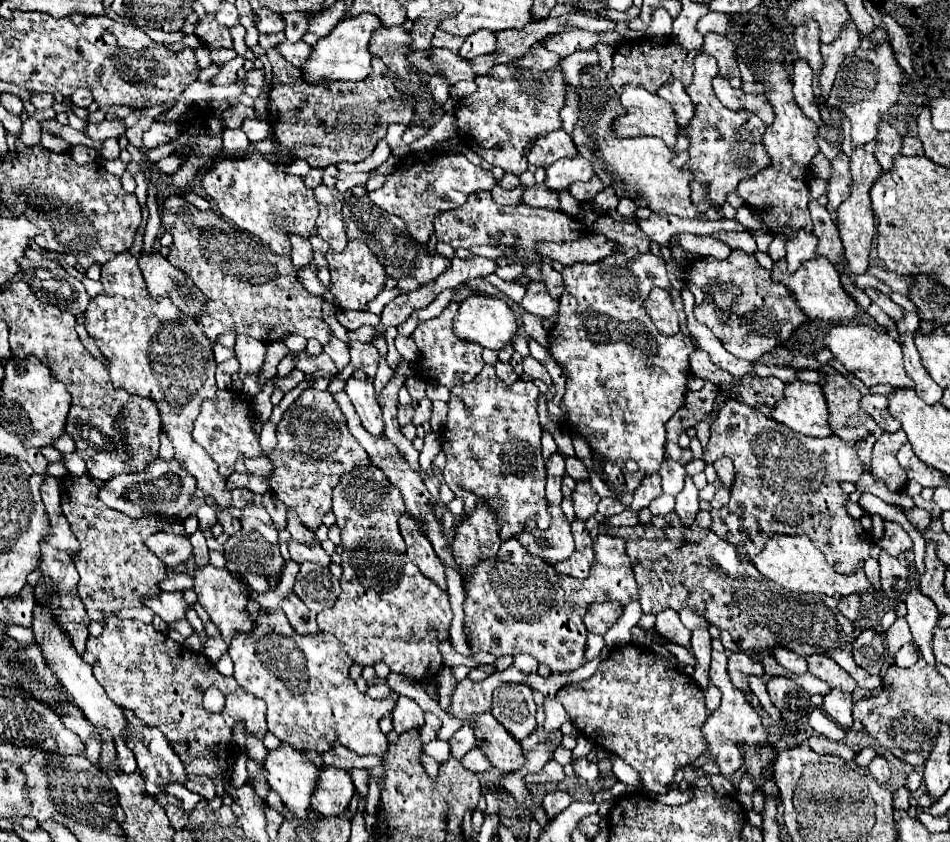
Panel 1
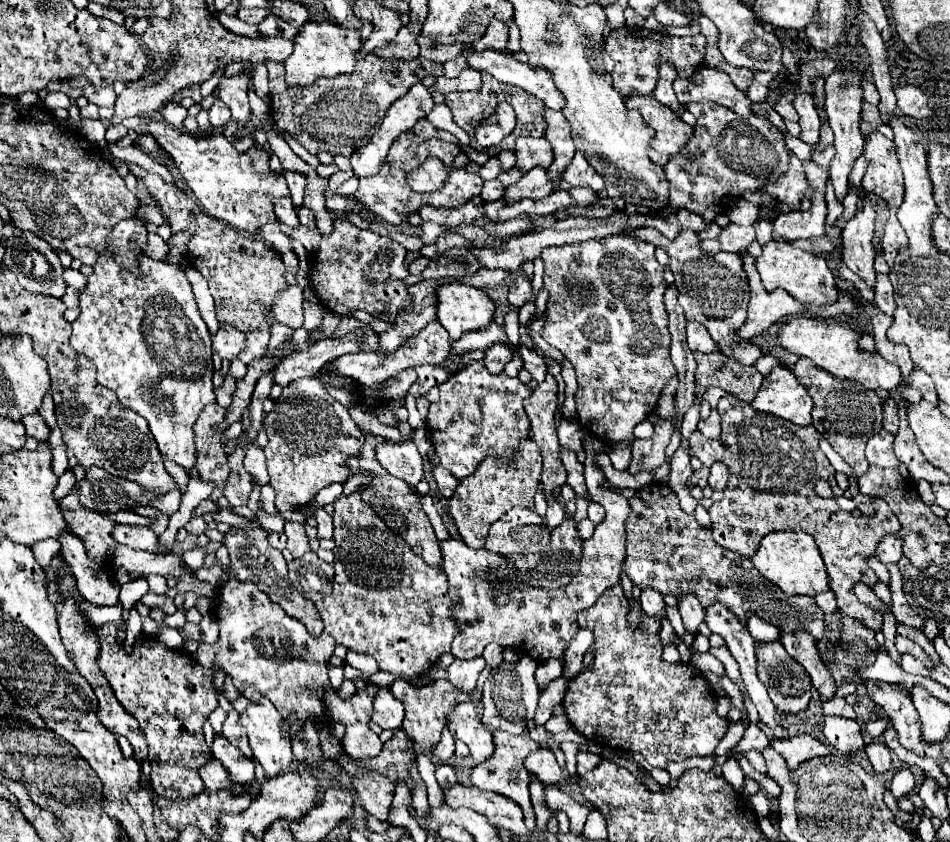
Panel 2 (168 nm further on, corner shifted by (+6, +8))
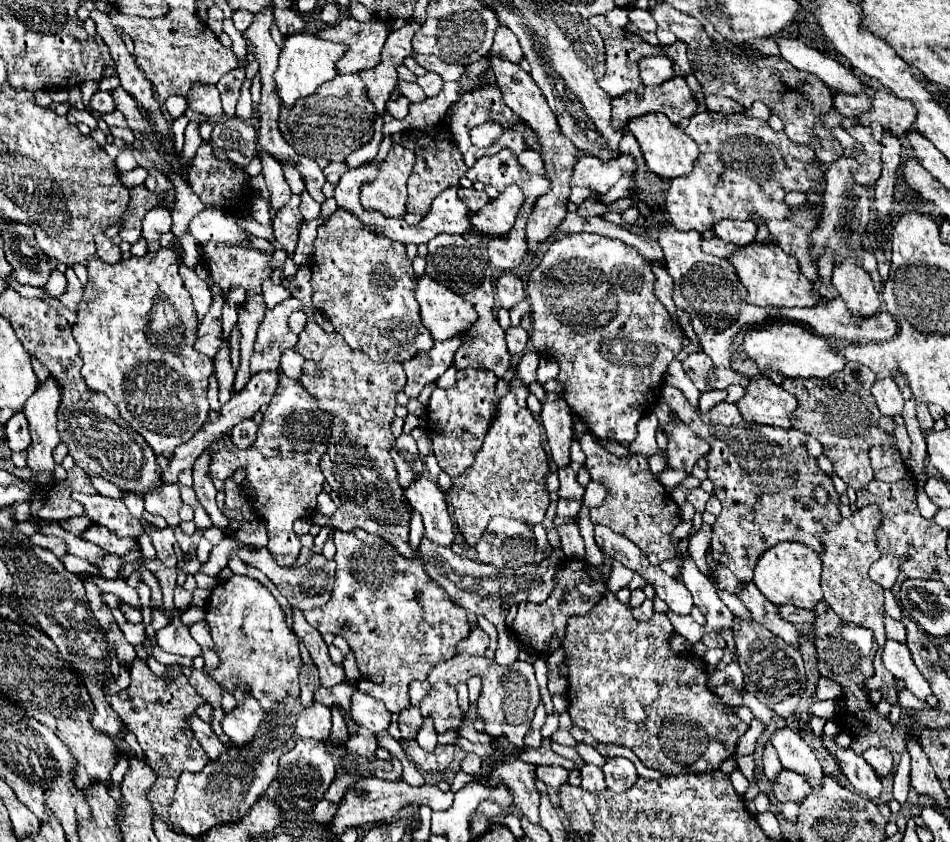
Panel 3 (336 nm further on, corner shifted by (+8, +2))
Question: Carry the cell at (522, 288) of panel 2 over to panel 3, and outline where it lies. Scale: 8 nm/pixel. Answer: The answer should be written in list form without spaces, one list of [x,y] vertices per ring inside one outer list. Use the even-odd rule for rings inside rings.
[[[513,273],[499,275],[497,293],[499,293],[499,303],[501,303],[503,309],[511,309],[513,305],[517,305],[517,303],[527,299],[523,281],[517,275],[513,275]]]

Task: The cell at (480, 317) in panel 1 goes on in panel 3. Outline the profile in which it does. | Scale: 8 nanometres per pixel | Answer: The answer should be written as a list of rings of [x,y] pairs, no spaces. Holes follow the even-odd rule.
[[[429,275],[419,277],[415,297],[419,301],[421,323],[437,341],[453,339],[465,333],[477,319],[475,307],[469,301]]]

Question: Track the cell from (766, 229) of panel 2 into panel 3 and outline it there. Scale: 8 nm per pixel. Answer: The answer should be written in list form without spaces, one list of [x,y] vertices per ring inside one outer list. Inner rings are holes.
[[[727,219],[727,221],[715,223],[713,231],[721,239],[725,239],[729,243],[739,243],[739,245],[749,245],[757,237],[757,225],[753,221],[731,221],[731,219]]]

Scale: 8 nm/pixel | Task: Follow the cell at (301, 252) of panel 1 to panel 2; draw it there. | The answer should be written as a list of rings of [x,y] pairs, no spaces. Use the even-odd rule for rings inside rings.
[[[281,197],[281,201],[273,201],[273,211],[277,213],[277,219],[281,219],[285,225],[289,227],[299,227],[299,219],[297,219],[297,211],[291,205],[289,197]]]

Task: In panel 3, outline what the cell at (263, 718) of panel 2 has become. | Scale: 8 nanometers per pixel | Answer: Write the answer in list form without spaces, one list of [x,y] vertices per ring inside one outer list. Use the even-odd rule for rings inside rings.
[[[247,695],[245,703],[241,707],[235,707],[233,713],[225,715],[221,725],[237,747],[245,747],[255,739],[255,733],[259,731],[259,725],[263,723],[265,715],[267,711],[259,705],[259,701]]]

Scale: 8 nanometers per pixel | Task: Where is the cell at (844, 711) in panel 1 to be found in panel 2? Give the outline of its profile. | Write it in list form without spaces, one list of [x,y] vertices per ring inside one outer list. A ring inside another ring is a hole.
[[[825,717],[823,719],[823,735],[831,747],[835,747],[841,755],[857,755],[865,749],[865,741],[861,735],[861,727],[853,719],[845,717]]]

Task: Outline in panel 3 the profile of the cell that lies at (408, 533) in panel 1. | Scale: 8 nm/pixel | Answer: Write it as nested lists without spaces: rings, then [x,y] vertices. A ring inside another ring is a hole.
[[[301,265],[287,285],[287,289],[301,299],[307,315],[307,323],[299,335],[295,351],[299,351],[305,359],[327,365],[319,365],[321,375],[303,373],[299,381],[307,387],[307,391],[311,391],[311,395],[315,395],[315,399],[319,399],[319,407],[331,411],[331,419],[335,419],[331,443],[321,459],[321,471],[341,499],[341,509],[337,509],[331,517],[319,517],[317,525],[331,525],[343,531],[361,527],[367,533],[375,533],[391,541],[403,557],[421,561],[417,549],[409,545],[411,509],[403,487],[397,481],[397,469],[391,459],[391,447],[395,441],[391,423],[395,419],[393,411],[397,407],[397,393],[403,391],[407,381],[405,371],[401,363],[395,361],[379,361],[377,365],[377,361],[371,361],[367,353],[353,351],[339,333],[325,333],[314,320],[313,289],[309,279],[309,269]]]

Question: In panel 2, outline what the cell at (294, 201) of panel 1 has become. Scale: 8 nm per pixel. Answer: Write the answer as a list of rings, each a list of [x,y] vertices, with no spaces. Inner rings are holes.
[[[147,119],[145,129],[167,153],[171,153],[179,173],[195,193],[205,213],[251,235],[257,235],[261,225],[275,221],[271,203],[277,197],[289,195],[289,189],[283,177],[271,173],[269,153],[265,149],[253,147],[247,153],[237,155],[237,149],[223,137],[221,131],[191,133],[183,125],[175,129],[157,119]]]

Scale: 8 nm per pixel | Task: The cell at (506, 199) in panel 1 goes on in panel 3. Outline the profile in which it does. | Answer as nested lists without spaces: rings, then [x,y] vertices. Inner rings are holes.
[[[459,189],[459,197],[467,203],[471,211],[479,211],[491,201],[485,191],[475,191],[475,189]]]

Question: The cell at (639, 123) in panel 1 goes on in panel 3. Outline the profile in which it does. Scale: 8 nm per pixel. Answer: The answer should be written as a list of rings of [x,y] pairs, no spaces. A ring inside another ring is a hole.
[[[647,113],[641,117],[633,117],[627,123],[627,131],[635,135],[635,139],[643,151],[647,167],[661,177],[681,177],[693,171],[693,163],[697,159],[697,143],[677,125],[673,125],[663,113]]]

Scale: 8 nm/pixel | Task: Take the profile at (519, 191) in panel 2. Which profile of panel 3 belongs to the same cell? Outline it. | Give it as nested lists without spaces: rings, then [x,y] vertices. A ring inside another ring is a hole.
[[[507,187],[503,193],[499,193],[497,199],[493,199],[489,205],[485,205],[471,217],[471,231],[481,231],[485,235],[509,233],[523,205],[523,199],[525,197],[519,187]]]

